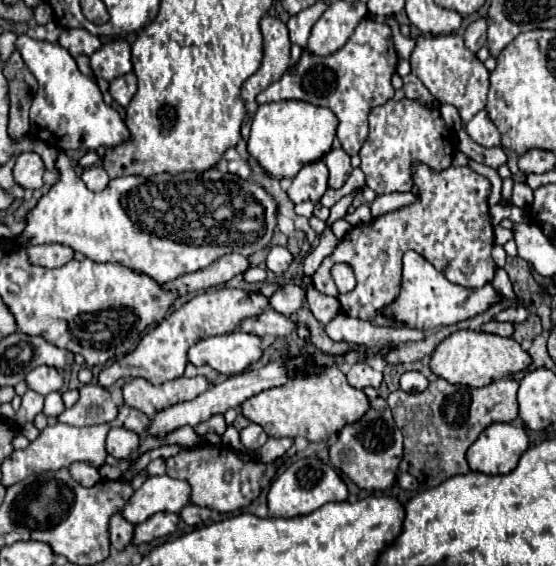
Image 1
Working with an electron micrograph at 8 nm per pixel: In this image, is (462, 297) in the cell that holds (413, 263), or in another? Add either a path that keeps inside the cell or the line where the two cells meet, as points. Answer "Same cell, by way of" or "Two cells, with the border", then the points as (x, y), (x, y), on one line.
Same cell, by way of (434, 282)

